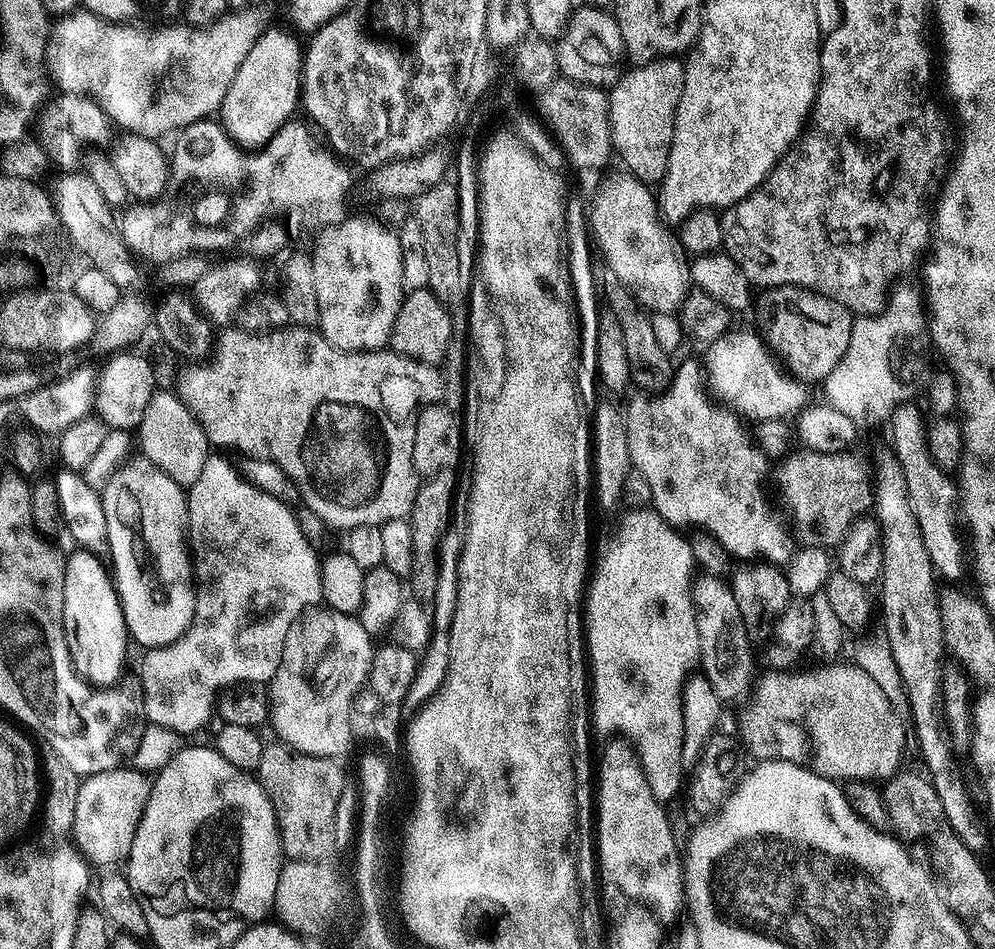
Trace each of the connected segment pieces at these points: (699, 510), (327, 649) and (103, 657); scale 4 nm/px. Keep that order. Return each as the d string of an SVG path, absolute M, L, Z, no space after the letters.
M684 360L677 368L675 365L667 384L668 389L657 396L634 397L624 412L632 468L640 471L650 484L651 507L675 530L698 528L694 530L716 539L737 561L787 565L794 551L794 536L786 527L785 517L783 520L772 509L764 493L764 483L770 480L770 461L747 428L749 425L727 404L713 399L706 387L701 361L699 364L696 360Z
M315 608L296 620L283 642L282 661L270 681L272 715L270 726L283 743L298 752L311 756L340 758L352 742L352 724L355 700L367 685L370 664L375 652L373 637L370 636L355 615L338 613L327 608Z
M72 550L64 561L64 585L62 586L62 630L68 643L68 653L76 673L97 688L110 688L121 683L120 675L124 672L124 659L128 656L130 637L123 620L113 577L106 567L105 561L92 552Z

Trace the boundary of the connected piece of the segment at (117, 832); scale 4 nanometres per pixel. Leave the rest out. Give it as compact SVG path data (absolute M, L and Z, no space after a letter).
M127 766L81 779L78 786L78 802L74 805L72 836L93 865L116 866L119 865L116 864L119 860L120 863L127 861L130 846L134 846L134 834L142 822L142 814L146 810L151 789L150 776Z

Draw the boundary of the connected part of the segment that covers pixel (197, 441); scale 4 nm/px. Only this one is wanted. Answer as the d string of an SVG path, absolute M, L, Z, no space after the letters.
M157 390L150 398L150 406L146 406L146 414L142 414L138 425L138 448L144 458L181 486L190 486L196 481L210 455L210 445L202 426L172 390Z

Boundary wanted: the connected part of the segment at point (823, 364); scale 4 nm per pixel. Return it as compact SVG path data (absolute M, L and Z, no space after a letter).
M793 284L769 288L761 296L764 297L761 300L759 297L758 308L760 304L767 343L779 354L793 376L808 382L823 381L838 365L849 345L853 313L822 294L809 288L795 288Z

